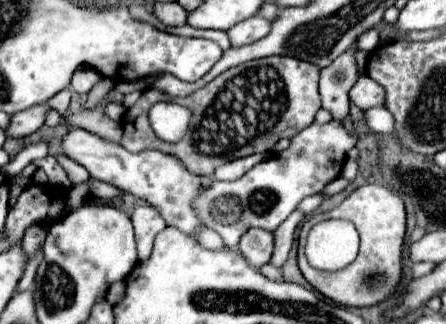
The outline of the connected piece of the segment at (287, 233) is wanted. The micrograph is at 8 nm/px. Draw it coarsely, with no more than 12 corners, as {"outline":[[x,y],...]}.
{"outline":[[294,210],[274,232],[272,264],[282,266],[294,242],[296,226],[304,220]]}

